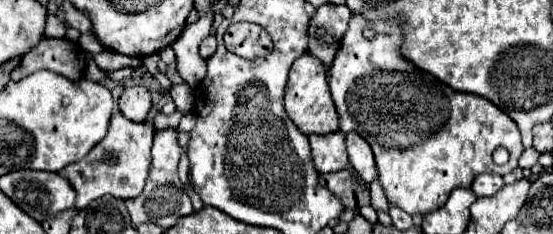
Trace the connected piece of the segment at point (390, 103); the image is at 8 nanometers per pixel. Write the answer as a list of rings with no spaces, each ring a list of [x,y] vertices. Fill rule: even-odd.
[[[353,16],[333,60],[329,86],[341,118],[341,132],[347,134],[353,130],[371,146],[377,164],[377,180],[387,196],[387,202],[399,206],[411,216],[425,216],[433,210],[439,210],[439,206],[447,202],[451,190],[471,188],[479,174],[487,172],[505,176],[507,172],[515,170],[523,152],[523,144],[515,122],[511,122],[511,118],[493,102],[481,96],[455,92],[453,88],[447,88],[443,82],[435,80],[431,74],[417,70],[399,54],[401,42],[403,36],[397,22],[369,22],[361,16]],[[499,146],[507,148],[511,154],[505,166],[497,166],[491,158],[493,150]]]

